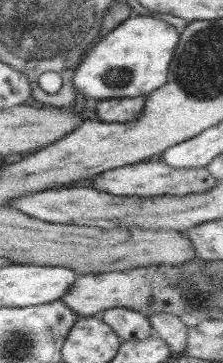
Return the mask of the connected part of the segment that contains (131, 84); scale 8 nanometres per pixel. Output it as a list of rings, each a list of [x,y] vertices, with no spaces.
[[[128,17],[112,32],[105,34],[102,38],[97,37],[97,41],[93,45],[89,45],[85,57],[81,58],[81,63],[76,67],[72,77],[73,86],[75,86],[81,101],[94,102],[91,99],[146,97],[148,93],[161,88],[167,83],[169,64],[173,59],[173,52],[179,39],[181,39],[181,35],[175,30],[175,27],[165,23],[164,20],[153,17]]]

